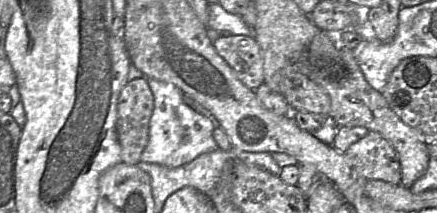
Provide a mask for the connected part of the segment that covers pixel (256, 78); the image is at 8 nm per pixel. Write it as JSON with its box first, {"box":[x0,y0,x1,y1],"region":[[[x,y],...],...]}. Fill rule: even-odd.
{"box":[213,34,264,91],"region":[[[220,34],[213,46],[246,87],[255,91],[264,82],[263,56],[253,36]]]}

